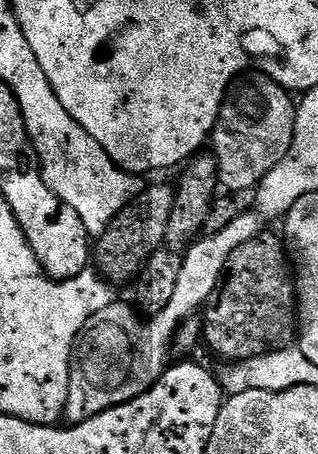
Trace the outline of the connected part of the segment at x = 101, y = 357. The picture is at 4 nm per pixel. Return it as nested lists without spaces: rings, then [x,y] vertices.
[[[244,210],[222,230],[201,235],[183,253],[178,286],[174,286],[170,302],[166,302],[166,308],[157,316],[143,320],[131,303],[115,302],[99,310],[86,322],[69,366],[69,396],[64,410],[69,425],[80,424],[114,406],[138,398],[163,376],[166,367],[164,359],[168,352],[170,356],[170,345],[176,329],[189,316],[197,315],[213,299],[230,254],[239,244],[261,235],[260,223],[262,217],[259,212]]]

